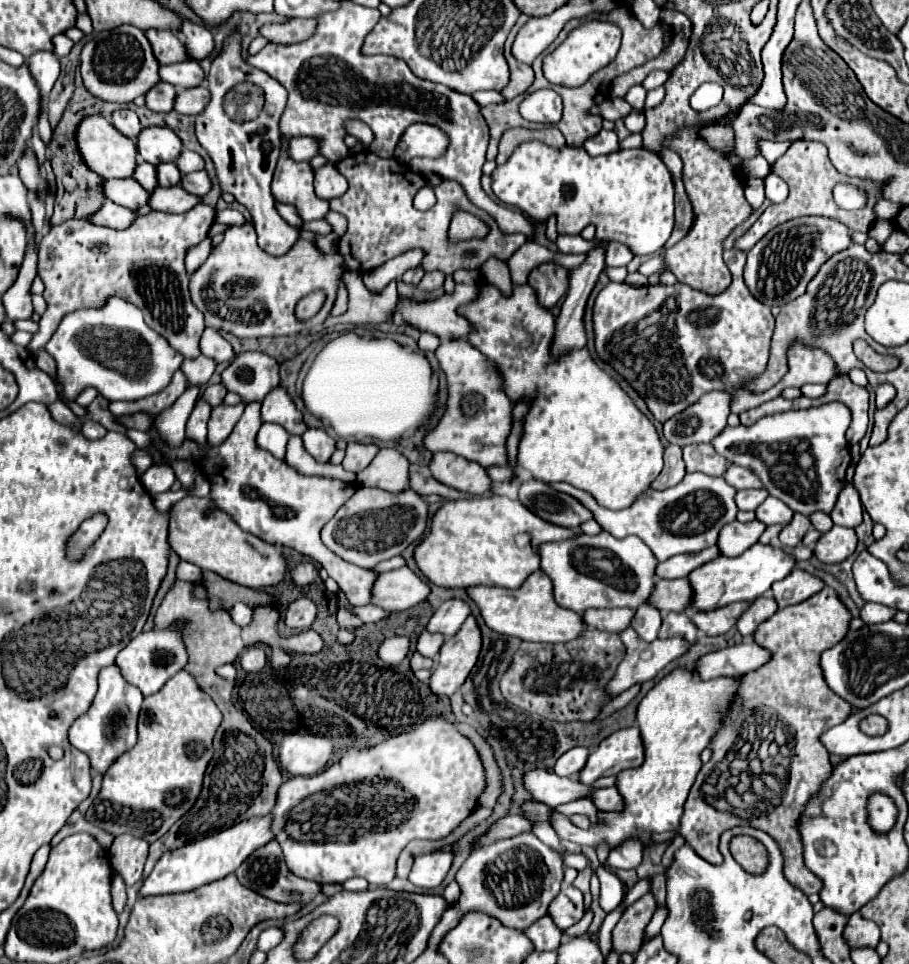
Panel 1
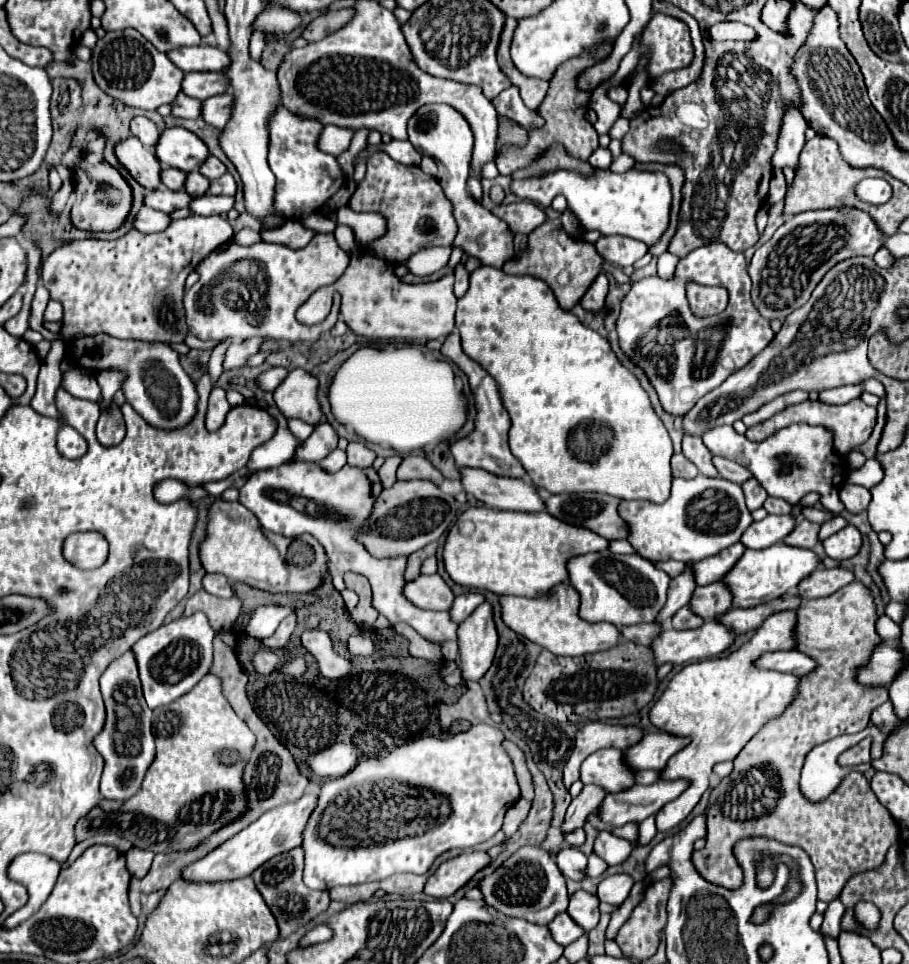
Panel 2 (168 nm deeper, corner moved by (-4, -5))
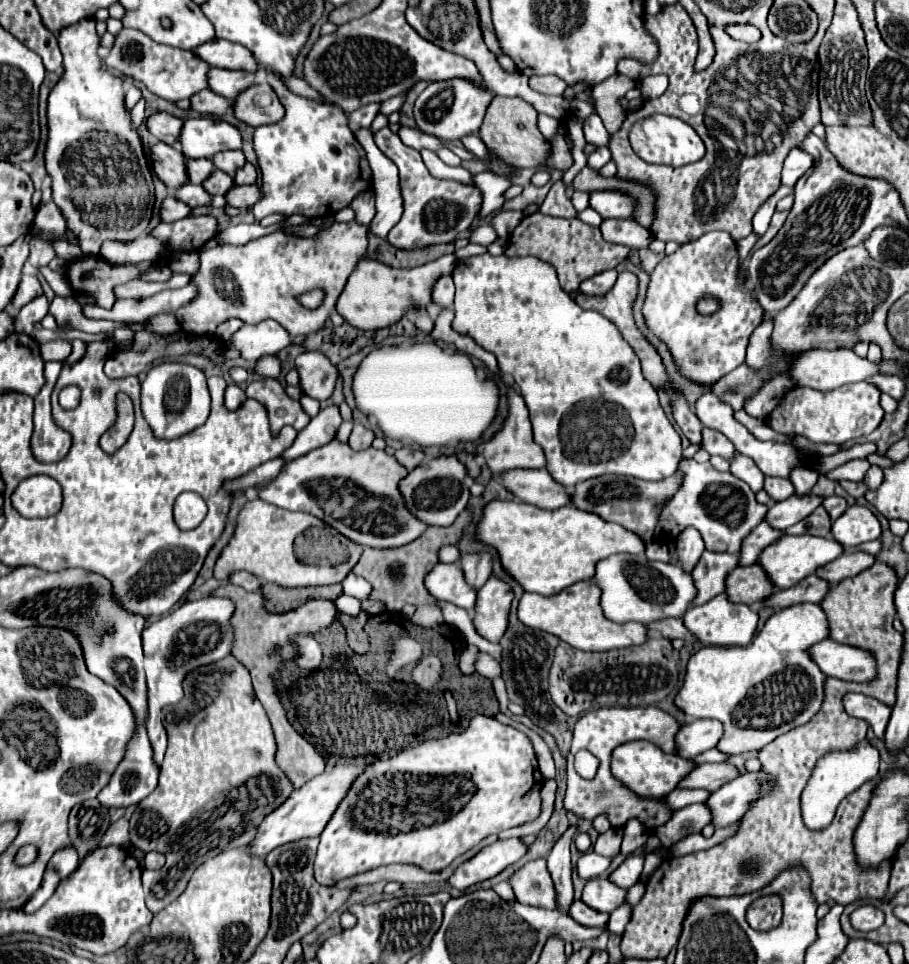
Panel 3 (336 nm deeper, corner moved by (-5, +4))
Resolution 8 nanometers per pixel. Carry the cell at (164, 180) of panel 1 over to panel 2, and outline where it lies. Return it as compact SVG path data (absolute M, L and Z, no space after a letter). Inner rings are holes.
M199 171L187 173L187 177L185 177L185 191L189 195L193 195L193 197L205 195L207 193L207 187L209 187L209 179L205 179Z

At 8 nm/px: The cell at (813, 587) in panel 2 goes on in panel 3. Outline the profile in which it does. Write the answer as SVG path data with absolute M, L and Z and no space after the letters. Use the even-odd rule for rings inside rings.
M844 552L834 562L822 566L820 570L816 570L816 574L820 574L820 578L824 578L824 580L828 580L832 584L838 584L844 578L850 578L850 576L856 576L856 574L864 572L874 562L876 562L874 554L868 554L868 552Z

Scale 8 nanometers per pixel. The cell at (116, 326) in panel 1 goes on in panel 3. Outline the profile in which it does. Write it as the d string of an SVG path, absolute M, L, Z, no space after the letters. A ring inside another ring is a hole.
M162 362L154 366L142 382L142 412L152 432L160 440L180 438L202 426L210 414L210 394L206 376L188 364Z

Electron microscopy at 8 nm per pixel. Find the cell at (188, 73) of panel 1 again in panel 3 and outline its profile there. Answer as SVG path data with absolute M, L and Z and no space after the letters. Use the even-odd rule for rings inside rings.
M212 68L212 74L208 74L210 88L226 98L236 98L240 92L256 84L256 76L252 72L242 70L224 70L224 68Z

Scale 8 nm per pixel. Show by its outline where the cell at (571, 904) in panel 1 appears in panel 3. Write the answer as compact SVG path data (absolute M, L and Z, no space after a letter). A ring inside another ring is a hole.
M598 876L586 882L584 892L582 892L582 902L592 906L594 910L612 912L626 900L626 892L628 890L616 886L606 876Z

